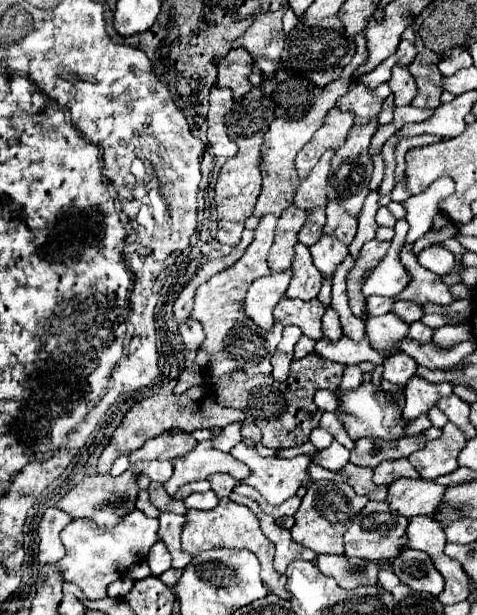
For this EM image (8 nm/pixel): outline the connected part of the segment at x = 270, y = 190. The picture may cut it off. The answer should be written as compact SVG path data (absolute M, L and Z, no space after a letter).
M359 33L355 37L357 41L357 51L351 59L351 63L347 67L343 67L343 75L339 75L339 79L335 79L335 83L327 83L327 87L323 87L323 91L315 97L315 103L311 105L311 109L301 117L301 119L275 119L269 127L269 131L265 133L265 141L263 141L263 147L261 147L261 175L263 175L263 189L261 189L261 195L259 195L259 201L255 205L255 213L247 219L245 227L247 229L255 229L259 225L259 219L267 213L273 213L273 215L281 215L283 209L287 209L291 203L293 203L293 197L295 197L295 191L299 187L299 177L297 177L297 169L295 169L295 155L303 149L305 143L311 141L311 137L315 135L315 131L323 125L323 119L327 115L329 109L335 107L335 101L347 93L351 81L355 79L355 71L357 67L365 65L367 63L367 39L363 33Z

